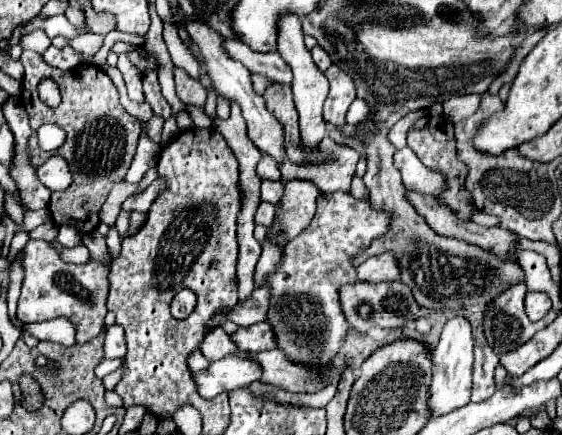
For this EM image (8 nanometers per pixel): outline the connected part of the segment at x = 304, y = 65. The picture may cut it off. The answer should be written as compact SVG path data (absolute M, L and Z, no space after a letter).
M285 18L285 22L281 22L281 38L277 40L277 52L281 54L281 58L285 58L285 62L293 70L291 86L293 86L295 106L297 106L297 112L299 112L303 146L307 150L315 148L323 140L323 136L327 134L327 122L323 120L323 102L327 98L329 84L327 84L325 74L311 60L311 52L303 44L303 32L301 32L301 20L299 18Z

